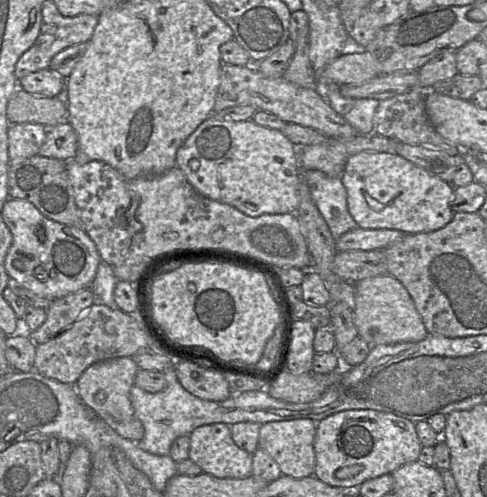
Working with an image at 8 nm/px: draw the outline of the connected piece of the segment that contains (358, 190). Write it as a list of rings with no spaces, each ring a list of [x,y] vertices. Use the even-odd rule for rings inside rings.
[[[360,152],[349,156],[341,181],[347,191],[349,213],[362,229],[432,232],[454,216],[450,203],[455,187],[397,154]]]

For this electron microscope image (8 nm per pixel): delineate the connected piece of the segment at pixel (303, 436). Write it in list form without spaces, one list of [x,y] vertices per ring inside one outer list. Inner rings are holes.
[[[311,419],[267,422],[260,427],[258,446],[278,464],[282,475],[295,479],[314,476],[316,425]]]

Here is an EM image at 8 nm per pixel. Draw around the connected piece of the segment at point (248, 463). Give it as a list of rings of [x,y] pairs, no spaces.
[[[225,423],[203,425],[189,435],[189,459],[206,474],[217,478],[252,476],[253,454],[239,448]]]

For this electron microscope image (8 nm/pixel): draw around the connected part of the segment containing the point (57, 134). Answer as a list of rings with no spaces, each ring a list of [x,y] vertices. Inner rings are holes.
[[[62,123],[47,128],[46,138],[38,155],[62,161],[70,161],[76,157],[78,138],[70,123]]]

